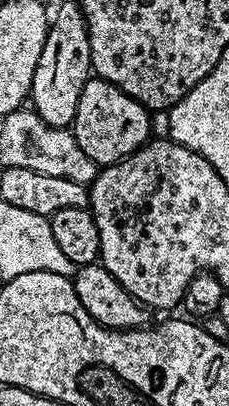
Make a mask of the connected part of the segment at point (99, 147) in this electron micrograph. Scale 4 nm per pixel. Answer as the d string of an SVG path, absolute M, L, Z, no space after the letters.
M90 77L87 85L83 85L83 93L79 93L79 109L75 109L71 130L75 141L79 141L79 149L83 149L91 161L108 165L119 162L149 142L149 118L149 108L127 97L123 89L111 85L106 79Z

